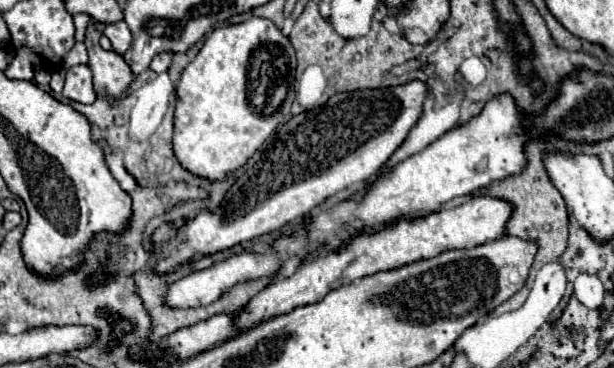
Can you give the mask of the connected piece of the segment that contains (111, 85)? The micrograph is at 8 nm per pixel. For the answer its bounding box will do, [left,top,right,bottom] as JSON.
[84,23,134,99]

